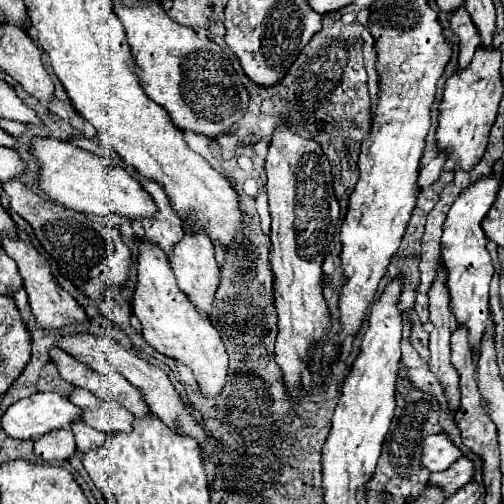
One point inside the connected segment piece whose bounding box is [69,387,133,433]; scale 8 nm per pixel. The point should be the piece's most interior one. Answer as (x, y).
(108, 416)

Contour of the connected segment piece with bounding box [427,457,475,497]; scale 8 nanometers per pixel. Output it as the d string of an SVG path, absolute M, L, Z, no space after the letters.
M459 457L449 469L445 469L441 473L431 473L427 485L437 485L443 491L443 495L449 497L473 479L473 471L475 471L473 463L465 457Z

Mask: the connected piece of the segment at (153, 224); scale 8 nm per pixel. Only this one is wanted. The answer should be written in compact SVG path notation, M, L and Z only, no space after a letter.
M137 173L137 179L145 187L145 191L153 197L153 201L157 205L155 217L141 219L143 229L145 229L145 239L155 243L155 245L159 245L167 255L173 255L171 253L173 245L183 235L183 221L175 215L167 193L163 191L163 187L157 181L147 179L147 177L143 177L139 173Z

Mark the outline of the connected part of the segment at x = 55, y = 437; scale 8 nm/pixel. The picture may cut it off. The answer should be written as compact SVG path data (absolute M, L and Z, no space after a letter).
M71 429L49 431L47 435L33 439L33 453L43 463L69 459L75 453L75 439L73 439Z

